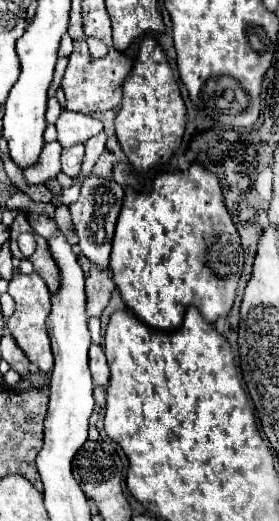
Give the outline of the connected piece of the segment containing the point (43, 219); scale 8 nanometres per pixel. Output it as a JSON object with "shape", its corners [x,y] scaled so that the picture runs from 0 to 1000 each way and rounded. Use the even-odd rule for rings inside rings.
{"shape":[[[111,407],[100,413],[100,424],[115,441],[161,459],[176,459],[197,449],[204,432],[194,424],[158,413]]]}

